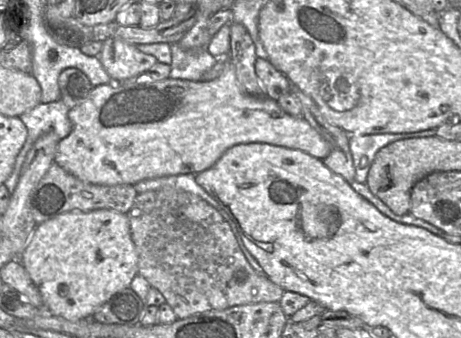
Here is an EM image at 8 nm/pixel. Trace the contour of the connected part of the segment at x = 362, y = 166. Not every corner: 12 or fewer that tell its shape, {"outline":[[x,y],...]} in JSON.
{"outline":[[436,131],[349,134],[355,180],[365,183],[377,152]]}

